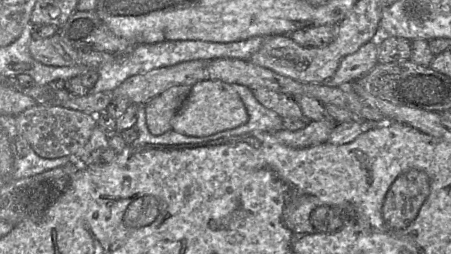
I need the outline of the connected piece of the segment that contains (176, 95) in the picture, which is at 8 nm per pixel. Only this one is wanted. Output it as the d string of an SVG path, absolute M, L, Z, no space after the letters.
M174 85L143 105L151 134L161 135L172 129L171 121L187 99L191 88L189 85Z

